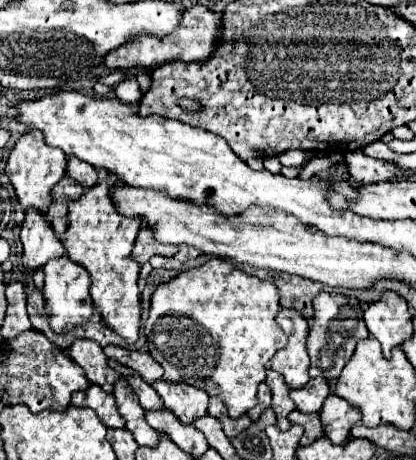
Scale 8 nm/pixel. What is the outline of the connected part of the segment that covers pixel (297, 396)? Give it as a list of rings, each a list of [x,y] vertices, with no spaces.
[[[310,379],[304,389],[290,391],[292,401],[302,413],[320,413],[320,407],[324,405],[324,399],[330,395],[330,387],[326,379]]]

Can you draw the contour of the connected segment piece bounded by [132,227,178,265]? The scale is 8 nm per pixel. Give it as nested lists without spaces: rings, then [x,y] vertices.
[[[142,227],[142,231],[138,233],[136,237],[136,245],[132,249],[132,259],[136,259],[136,263],[144,265],[150,261],[150,257],[154,255],[162,255],[162,257],[172,257],[178,253],[178,247],[172,247],[172,245],[164,245],[164,243],[158,243],[154,237],[152,237],[152,231],[148,231],[148,227]]]

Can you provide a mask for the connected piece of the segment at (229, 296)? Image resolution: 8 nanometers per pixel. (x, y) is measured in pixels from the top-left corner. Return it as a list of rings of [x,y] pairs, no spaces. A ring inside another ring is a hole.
[[[210,259],[202,267],[184,271],[172,281],[156,287],[146,321],[148,353],[162,365],[166,381],[204,389],[210,397],[222,399],[228,415],[236,419],[248,409],[256,407],[258,385],[266,379],[268,363],[276,355],[276,351],[286,345],[286,335],[276,323],[278,311],[278,289],[272,283],[246,275],[230,261]]]

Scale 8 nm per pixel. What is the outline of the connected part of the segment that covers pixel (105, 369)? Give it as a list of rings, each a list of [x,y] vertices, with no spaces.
[[[78,339],[68,349],[68,353],[70,359],[84,369],[90,383],[102,387],[106,393],[114,391],[114,385],[120,379],[120,375],[116,375],[116,371],[108,365],[108,357],[104,355],[102,347],[96,341]]]

